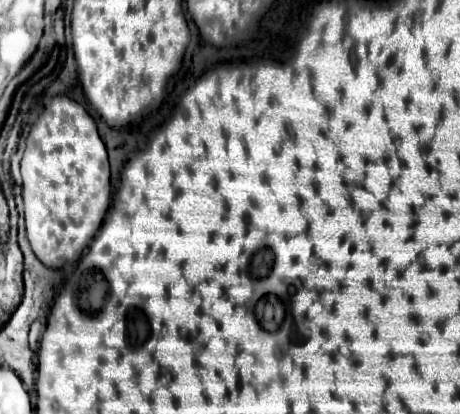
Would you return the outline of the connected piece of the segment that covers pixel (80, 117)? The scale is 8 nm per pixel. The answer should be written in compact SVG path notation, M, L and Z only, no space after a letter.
M56 95L34 123L22 157L26 235L36 257L52 269L78 261L98 231L112 196L106 147L88 111L66 95Z

